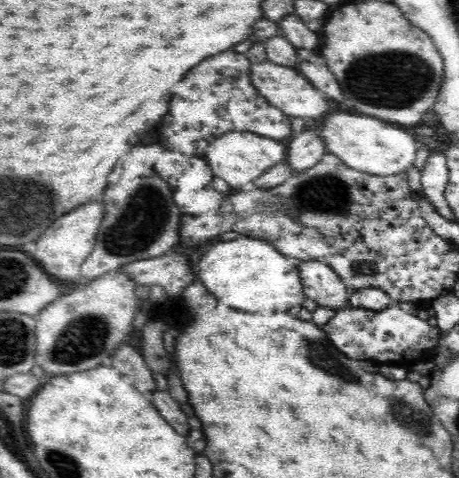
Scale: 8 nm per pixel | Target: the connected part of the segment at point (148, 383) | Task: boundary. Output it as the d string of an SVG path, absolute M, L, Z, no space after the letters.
M124 342L112 356L112 367L120 371L126 376L130 376L132 384L140 390L140 392L150 392L157 390L154 381L154 373L148 368L144 362L143 356L131 344Z

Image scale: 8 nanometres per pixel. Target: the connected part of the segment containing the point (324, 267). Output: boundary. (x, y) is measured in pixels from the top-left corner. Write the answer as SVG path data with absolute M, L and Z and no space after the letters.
M305 260L296 262L304 294L319 306L334 310L349 306L350 291L340 276L326 262Z

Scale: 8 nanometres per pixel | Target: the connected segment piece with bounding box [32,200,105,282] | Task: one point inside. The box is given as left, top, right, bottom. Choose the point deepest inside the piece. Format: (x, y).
(60, 250)

